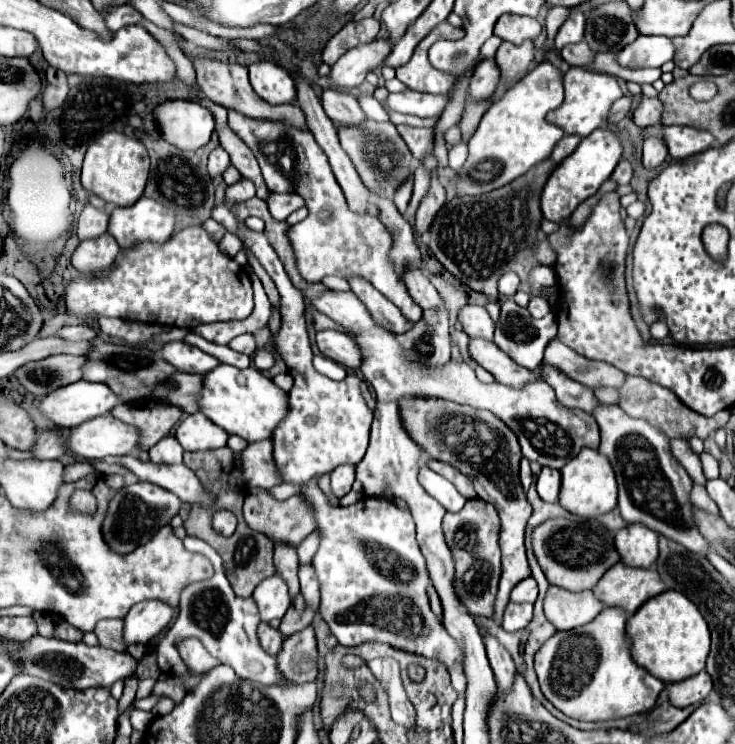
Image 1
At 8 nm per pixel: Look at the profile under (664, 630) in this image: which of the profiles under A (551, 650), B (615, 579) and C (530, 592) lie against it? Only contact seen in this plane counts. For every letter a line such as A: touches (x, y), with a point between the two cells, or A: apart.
A: touches (634, 660)
B: touches (646, 601)
C: apart

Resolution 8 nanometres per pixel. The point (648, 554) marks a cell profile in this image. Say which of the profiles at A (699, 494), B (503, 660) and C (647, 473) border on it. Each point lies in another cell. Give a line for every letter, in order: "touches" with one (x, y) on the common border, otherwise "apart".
A: apart
B: apart
C: touches (645, 525)

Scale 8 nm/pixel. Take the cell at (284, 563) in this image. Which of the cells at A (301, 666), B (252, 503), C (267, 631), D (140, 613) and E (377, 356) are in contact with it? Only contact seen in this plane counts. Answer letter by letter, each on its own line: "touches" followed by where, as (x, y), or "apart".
A: apart
B: touches (285, 542)
C: apart
D: apart
E: apart

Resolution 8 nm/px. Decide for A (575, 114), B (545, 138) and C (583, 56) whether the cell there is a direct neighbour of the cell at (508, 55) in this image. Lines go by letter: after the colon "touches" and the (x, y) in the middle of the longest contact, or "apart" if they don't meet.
A: apart
B: touches (520, 79)
C: apart

